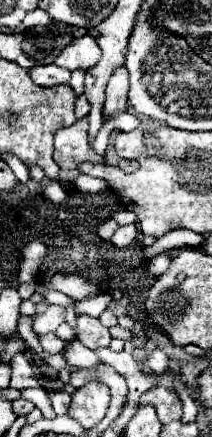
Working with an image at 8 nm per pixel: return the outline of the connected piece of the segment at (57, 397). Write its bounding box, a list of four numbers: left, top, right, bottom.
[49,392,71,416]

